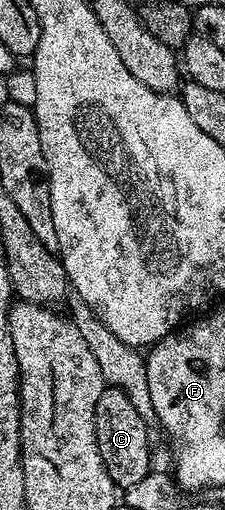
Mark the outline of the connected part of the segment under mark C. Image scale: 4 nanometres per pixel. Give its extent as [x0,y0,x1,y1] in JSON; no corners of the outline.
[94,387,151,491]

